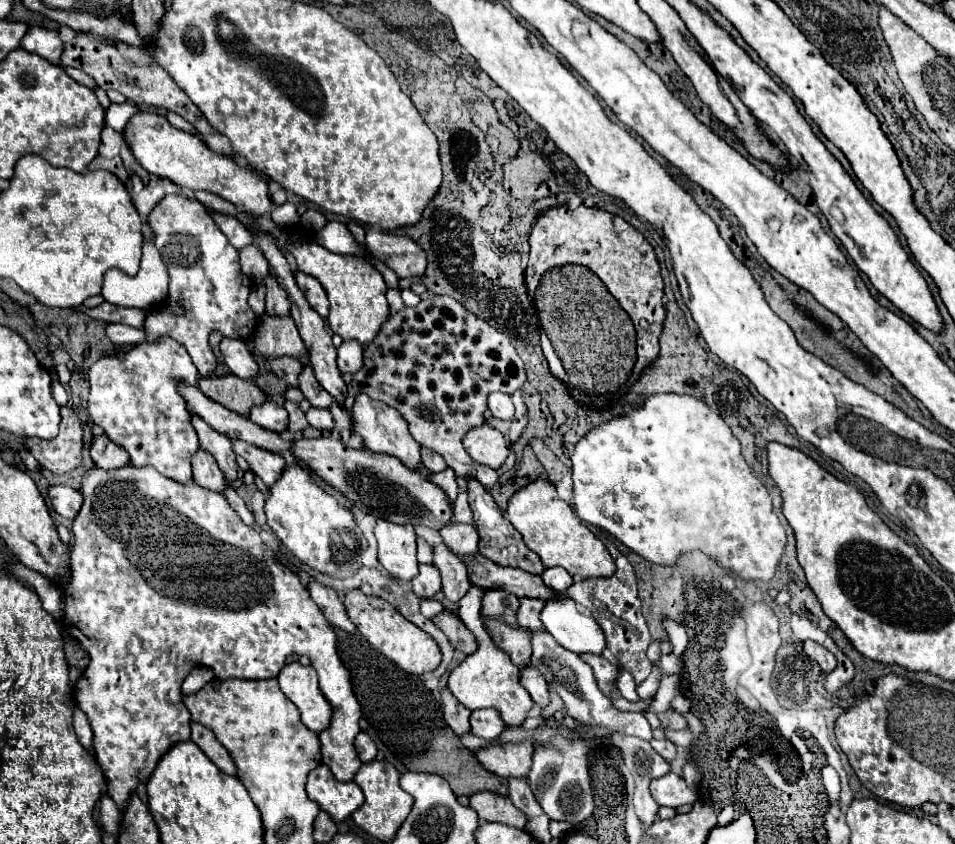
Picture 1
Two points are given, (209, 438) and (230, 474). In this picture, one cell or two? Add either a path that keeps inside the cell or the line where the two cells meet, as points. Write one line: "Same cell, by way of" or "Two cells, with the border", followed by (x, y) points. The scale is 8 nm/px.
Same cell, by way of (221, 454)

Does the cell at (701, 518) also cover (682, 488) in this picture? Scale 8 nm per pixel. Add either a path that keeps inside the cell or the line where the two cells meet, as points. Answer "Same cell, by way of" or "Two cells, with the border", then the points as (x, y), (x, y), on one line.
Same cell, by way of (688, 504)

